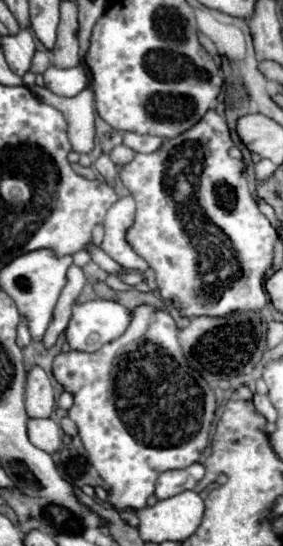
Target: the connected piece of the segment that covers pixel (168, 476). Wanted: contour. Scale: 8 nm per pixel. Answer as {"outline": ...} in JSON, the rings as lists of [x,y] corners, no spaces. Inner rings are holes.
{"outline":[[[194,463],[186,469],[172,469],[172,471],[164,471],[158,477],[156,483],[156,497],[158,499],[168,499],[172,495],[178,495],[186,489],[194,489],[196,483],[204,477],[204,467],[200,463]]]}

